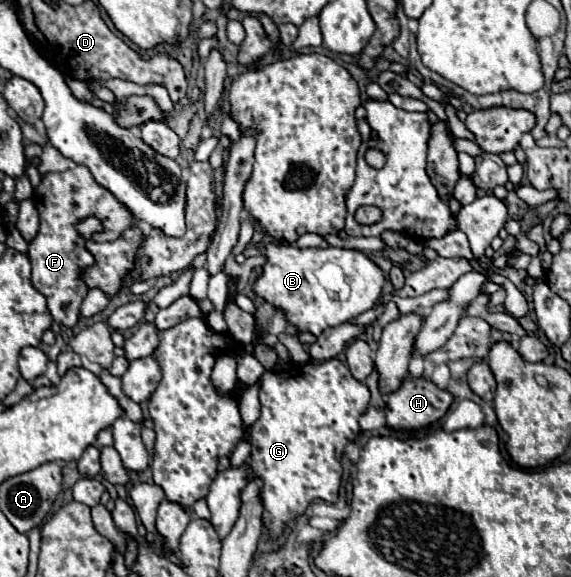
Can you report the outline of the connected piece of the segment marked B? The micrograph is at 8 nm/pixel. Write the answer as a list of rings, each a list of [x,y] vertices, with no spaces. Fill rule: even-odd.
[[[269,243],[265,249],[267,263],[263,265],[263,275],[255,283],[255,293],[261,295],[267,303],[283,309],[287,313],[287,319],[293,327],[301,327],[301,331],[311,331],[313,335],[321,335],[321,331],[329,327],[337,327],[355,315],[371,309],[375,301],[381,297],[383,287],[383,271],[363,253],[357,249],[339,249],[339,247],[325,247],[321,249],[323,255],[319,255],[319,249],[313,251],[313,257],[303,257],[303,251],[287,245],[281,247],[279,243]],[[323,263],[335,263],[343,269],[347,293],[337,295],[337,291],[323,287],[319,279],[315,277],[315,271],[323,267]]]

